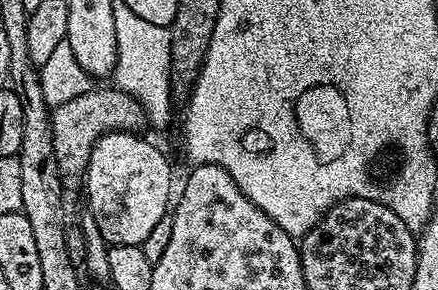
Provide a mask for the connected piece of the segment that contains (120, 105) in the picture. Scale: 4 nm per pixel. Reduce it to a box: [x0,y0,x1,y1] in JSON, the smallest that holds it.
[52,87,146,174]

